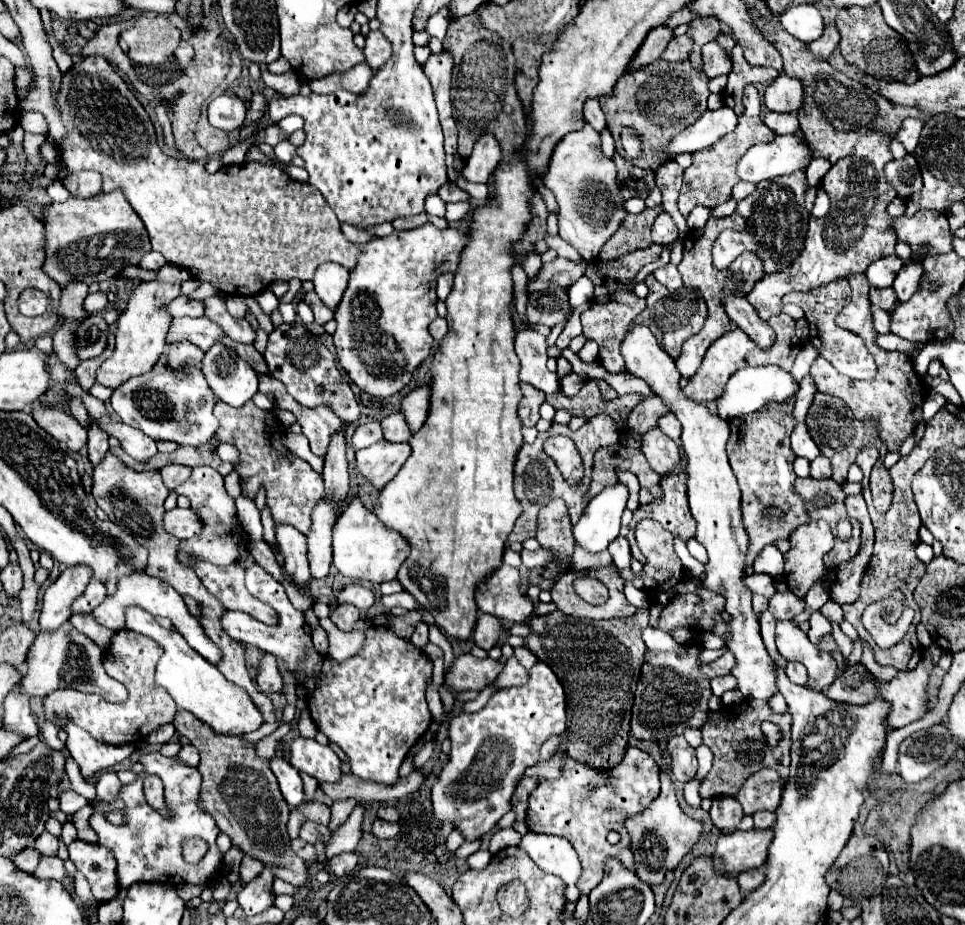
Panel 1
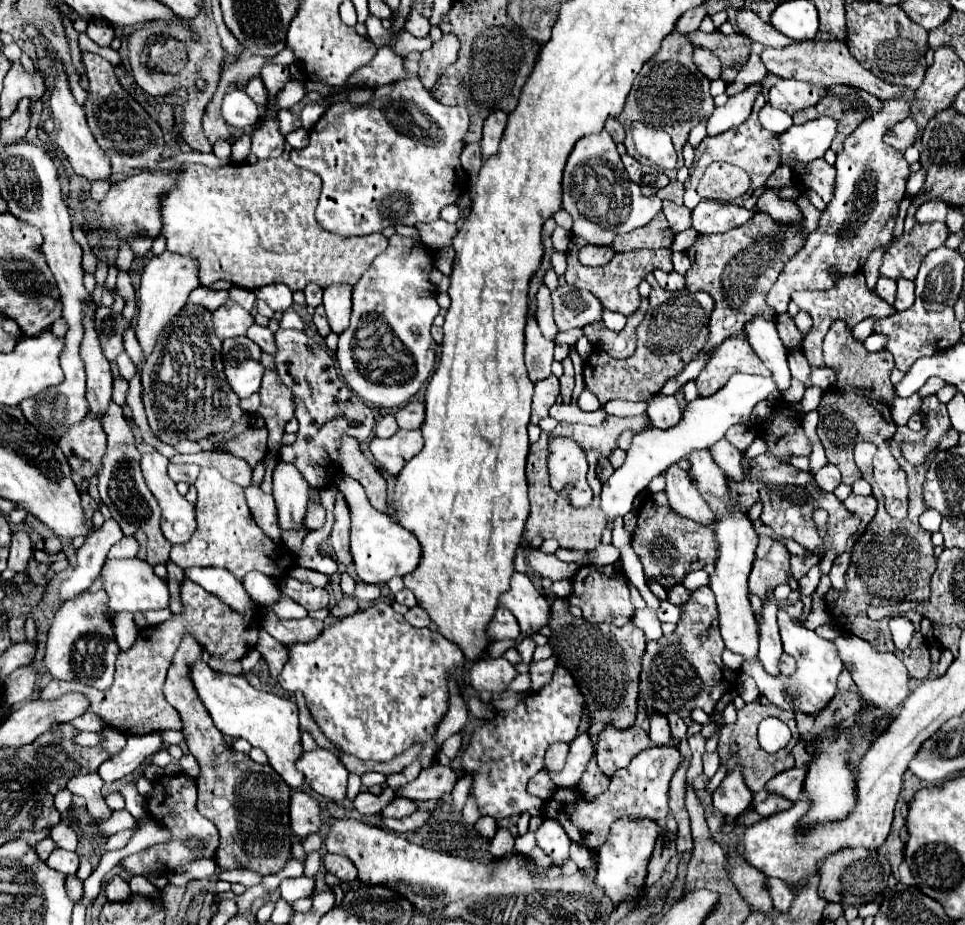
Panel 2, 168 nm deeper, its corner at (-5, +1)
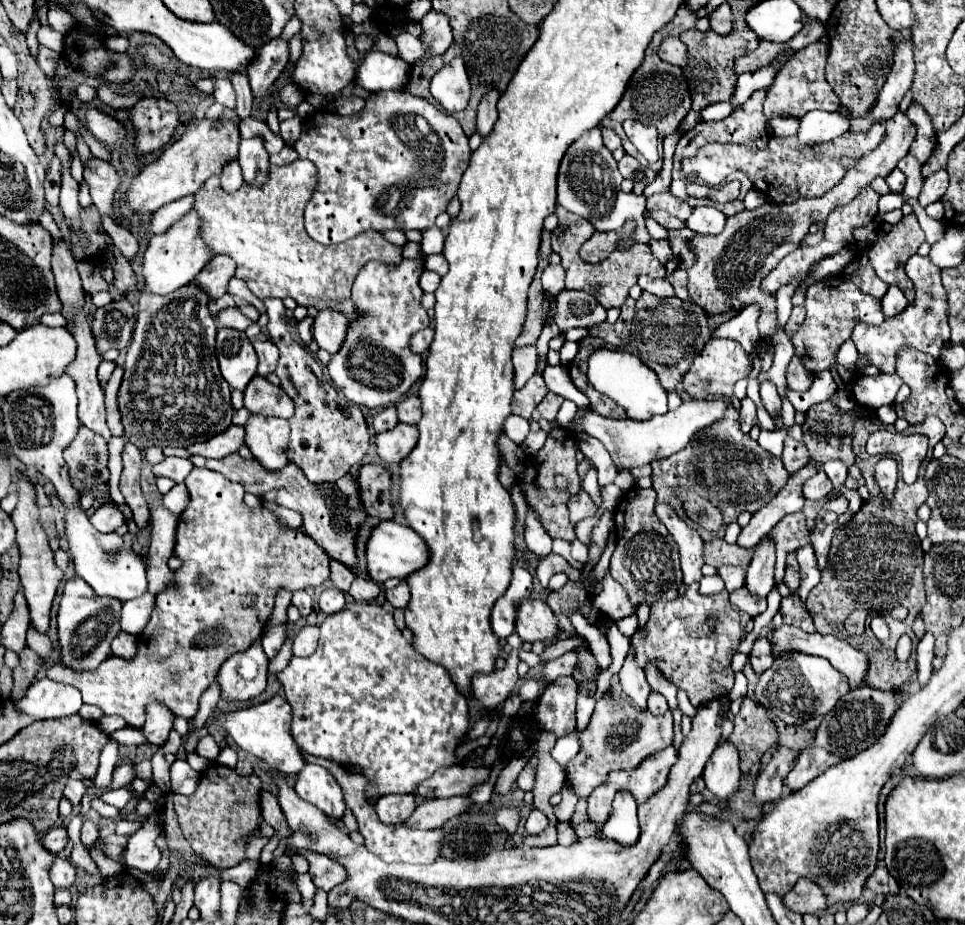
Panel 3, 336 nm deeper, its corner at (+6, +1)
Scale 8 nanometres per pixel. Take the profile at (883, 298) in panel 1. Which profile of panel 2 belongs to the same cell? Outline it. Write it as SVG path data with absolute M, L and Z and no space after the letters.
M879 277L875 291L877 291L877 295L879 295L883 301L887 301L889 305L893 305L893 301L895 301L895 291L897 291L897 283L891 281L891 279L887 279L887 277Z

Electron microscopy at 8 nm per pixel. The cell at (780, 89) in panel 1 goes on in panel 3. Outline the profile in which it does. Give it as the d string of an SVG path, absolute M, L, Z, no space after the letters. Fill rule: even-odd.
M820 41L800 49L776 75L774 83L768 87L768 95L764 101L764 115L770 117L802 117L808 111L822 109L822 111L836 111L840 107L840 99L836 99L836 93L824 79L824 63L828 56L828 47ZM808 77L814 77L814 81L808 81Z

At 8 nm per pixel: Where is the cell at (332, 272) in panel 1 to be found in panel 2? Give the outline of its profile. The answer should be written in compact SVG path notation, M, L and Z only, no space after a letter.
M333 283L323 291L323 307L331 325L331 331L341 333L349 327L351 317L351 285Z

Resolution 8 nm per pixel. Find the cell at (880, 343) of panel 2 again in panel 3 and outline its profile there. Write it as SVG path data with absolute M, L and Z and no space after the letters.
M850 339L840 347L836 361L838 361L838 365L842 365L842 367L852 367L852 365L858 361L856 347L852 347L852 341L850 341Z

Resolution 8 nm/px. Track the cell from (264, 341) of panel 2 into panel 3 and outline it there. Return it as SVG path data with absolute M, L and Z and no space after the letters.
M264 341L264 343L254 343L254 349L258 353L260 365L258 365L258 375L260 377L268 377L270 373L274 373L276 363L278 363L278 349L272 341Z

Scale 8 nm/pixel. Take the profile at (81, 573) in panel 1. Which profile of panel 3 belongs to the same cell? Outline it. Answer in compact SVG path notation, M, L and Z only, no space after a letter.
M106 501L102 503L96 513L90 517L90 523L102 531L102 533L108 533L108 531L116 531L120 525L124 525L124 515L122 511L116 507L114 501Z

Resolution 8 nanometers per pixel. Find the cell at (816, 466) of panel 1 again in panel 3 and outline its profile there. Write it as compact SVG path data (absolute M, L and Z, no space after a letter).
M820 471L812 479L808 479L808 483L804 483L804 499L808 499L808 501L824 499L824 497L828 497L832 493L832 489L834 487L832 487L828 475L824 471Z

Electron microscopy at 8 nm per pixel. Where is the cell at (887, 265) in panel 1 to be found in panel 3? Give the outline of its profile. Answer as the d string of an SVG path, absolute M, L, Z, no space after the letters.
M908 215L908 217L902 217L902 221L896 223L896 225L882 223L882 225L878 227L876 241L874 241L874 243L870 245L870 249L868 249L868 259L870 259L876 275L878 275L882 281L886 281L888 285L900 287L900 289L906 293L906 297L908 297L910 303L912 303L912 299L914 299L914 287L912 287L912 281L908 279L908 275L904 273L904 265L906 265L906 261L916 253L916 249L918 249L922 243L924 243L924 231L922 231L922 227L920 227L916 215Z

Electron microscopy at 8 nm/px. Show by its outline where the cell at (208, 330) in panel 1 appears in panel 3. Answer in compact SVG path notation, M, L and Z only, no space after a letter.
M236 307L234 309L224 309L218 313L216 317L216 325L218 327L232 327L232 329L238 329L238 331L246 331L254 321L248 319L246 315L242 315Z

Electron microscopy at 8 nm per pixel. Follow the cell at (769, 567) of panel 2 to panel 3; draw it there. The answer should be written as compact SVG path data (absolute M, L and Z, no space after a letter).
M804 511L784 515L780 523L776 523L776 527L770 531L770 535L776 539L776 583L782 583L786 555L810 543L810 531L806 527Z

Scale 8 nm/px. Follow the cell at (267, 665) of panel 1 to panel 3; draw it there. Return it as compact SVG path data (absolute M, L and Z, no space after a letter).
M286 623L284 625L276 625L276 627L270 627L264 637L262 637L262 647L264 647L264 653L268 655L268 659L272 659L280 647L284 645L286 641L286 635L288 635L288 629L286 629Z

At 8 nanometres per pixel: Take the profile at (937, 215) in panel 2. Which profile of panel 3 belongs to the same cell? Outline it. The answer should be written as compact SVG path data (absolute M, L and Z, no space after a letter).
M940 169L940 171L928 175L926 181L924 181L922 193L920 193L920 197L918 197L920 205L926 207L926 205L930 205L930 203L934 203L934 201L940 201L940 197L942 197L944 191L946 191L946 187L948 187L948 173L946 173L946 169Z

